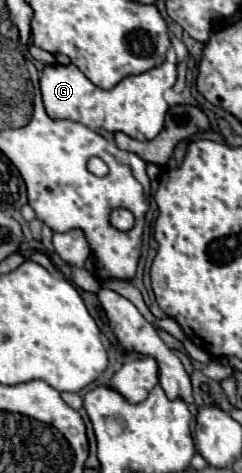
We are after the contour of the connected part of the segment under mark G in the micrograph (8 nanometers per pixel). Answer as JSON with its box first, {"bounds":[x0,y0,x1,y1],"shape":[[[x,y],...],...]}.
{"bounds":[39,61,177,141],"shape":[[[165,61],[159,67],[145,71],[141,75],[125,77],[117,87],[105,91],[95,87],[75,65],[45,65],[39,75],[41,95],[45,103],[45,111],[51,119],[71,119],[79,121],[93,131],[105,129],[111,133],[125,133],[133,139],[147,141],[153,139],[165,119],[167,101],[163,99],[163,93],[173,87],[177,79],[177,69],[173,63]]]}

